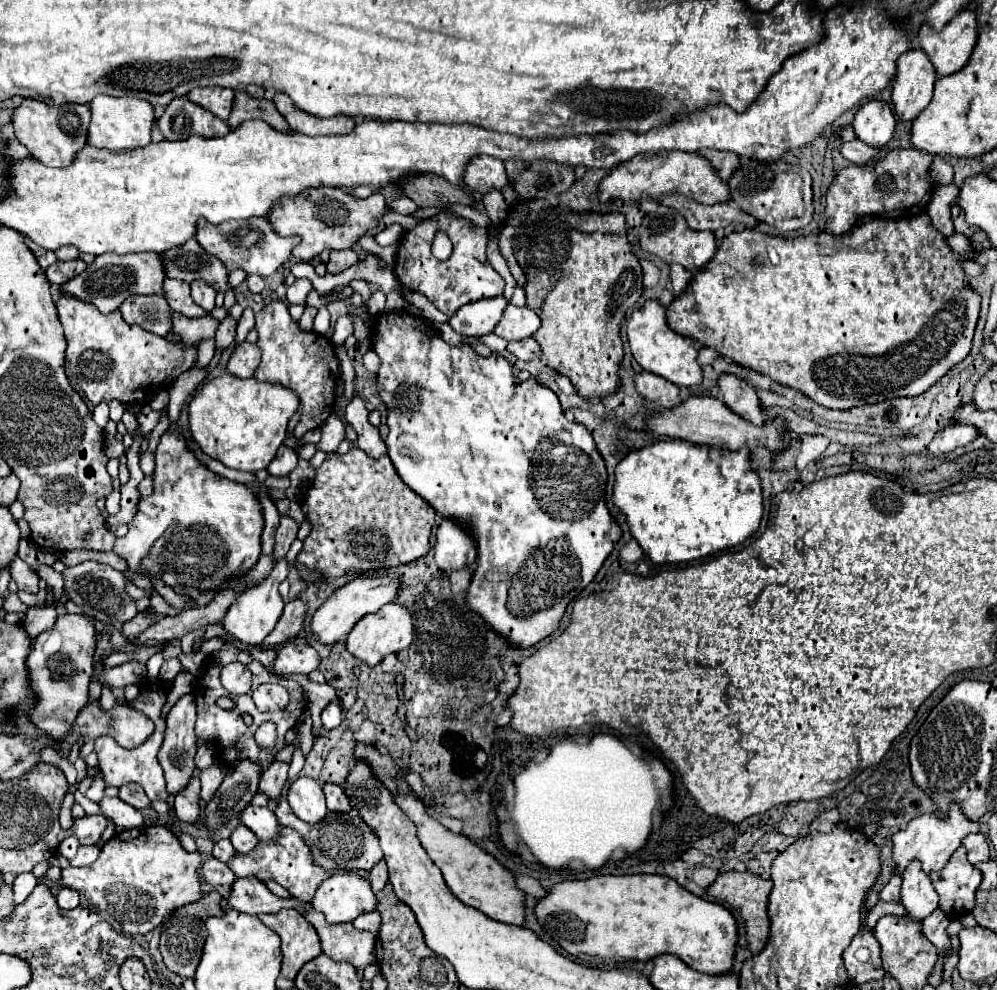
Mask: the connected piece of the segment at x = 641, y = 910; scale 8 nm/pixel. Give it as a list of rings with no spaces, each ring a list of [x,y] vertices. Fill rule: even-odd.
[[[594,876],[588,880],[558,882],[548,890],[544,898],[536,902],[534,916],[544,932],[576,960],[586,960],[592,964],[626,960],[646,962],[660,954],[674,954],[698,972],[724,974],[732,970],[732,956],[736,946],[736,920],[732,914],[720,904],[690,894],[668,876]]]

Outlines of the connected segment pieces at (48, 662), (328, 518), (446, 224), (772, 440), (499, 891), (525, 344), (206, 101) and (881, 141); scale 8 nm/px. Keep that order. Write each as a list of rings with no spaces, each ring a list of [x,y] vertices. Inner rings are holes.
[[[84,614],[58,616],[56,624],[42,632],[26,660],[38,706],[32,710],[32,722],[52,738],[64,738],[82,706],[88,704],[88,684],[94,674],[94,642],[98,632],[94,618]]]
[[[352,446],[346,454],[332,452],[326,456],[324,464],[316,470],[314,480],[306,488],[306,494],[302,498],[302,510],[304,510],[304,516],[312,522],[312,532],[304,540],[304,548],[298,554],[298,562],[308,570],[322,574],[324,578],[340,578],[346,574],[392,576],[398,570],[396,566],[414,562],[426,556],[430,550],[430,530],[436,516],[432,506],[424,502],[416,492],[412,492],[400,480],[388,456],[382,456],[374,462],[372,460],[374,458],[366,456],[358,446]],[[364,538],[370,538],[372,542],[364,546]],[[364,548],[368,554],[372,552],[376,560],[370,560],[370,556],[364,556]]]
[[[440,212],[434,218],[424,220],[420,226],[404,234],[400,252],[396,256],[394,272],[408,290],[422,292],[440,312],[452,316],[460,306],[468,302],[496,298],[504,292],[502,276],[490,266],[486,258],[486,242],[488,242],[488,230],[474,226],[470,220],[454,216],[452,212]],[[438,230],[448,232],[454,244],[454,252],[448,262],[436,260],[430,252],[430,244]]]
[[[690,396],[678,408],[652,416],[648,420],[648,428],[662,438],[668,436],[668,438],[688,440],[692,444],[726,446],[730,450],[748,448],[750,452],[756,452],[760,448],[768,452],[780,452],[786,446],[786,436],[792,434],[790,424],[784,418],[770,418],[764,422],[764,426],[754,426],[752,422],[746,422],[742,416],[734,414],[722,400],[710,398],[710,396],[696,396],[696,398]]]
[[[400,768],[396,776],[398,794],[394,796],[396,804],[404,810],[404,814],[416,824],[420,844],[426,848],[428,856],[434,860],[436,866],[440,866],[444,880],[452,894],[464,902],[466,906],[472,906],[486,914],[492,920],[504,922],[504,924],[516,924],[520,926],[524,922],[524,892],[516,888],[514,876],[510,876],[508,870],[504,870],[494,856],[478,848],[474,842],[470,842],[464,834],[454,834],[448,828],[444,828],[436,818],[428,814],[428,804],[412,790],[406,776],[410,774],[410,768]]]
[[[534,338],[518,340],[518,342],[508,342],[508,352],[512,352],[520,360],[536,360],[540,358],[540,346]]]
[[[200,86],[190,90],[186,96],[190,102],[206,108],[208,112],[216,114],[222,120],[228,120],[230,110],[232,110],[232,100],[234,100],[234,90],[232,88],[220,88],[220,86]]]
[[[870,100],[864,104],[852,122],[856,136],[870,146],[884,146],[894,134],[894,112],[884,100]]]

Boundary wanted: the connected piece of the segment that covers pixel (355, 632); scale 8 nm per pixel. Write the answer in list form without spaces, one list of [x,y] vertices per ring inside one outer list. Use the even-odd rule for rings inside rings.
[[[390,602],[382,606],[378,612],[368,614],[356,622],[356,626],[350,630],[346,638],[346,648],[354,658],[366,662],[368,666],[376,666],[386,654],[396,654],[408,648],[410,642],[412,642],[412,618],[404,606]]]

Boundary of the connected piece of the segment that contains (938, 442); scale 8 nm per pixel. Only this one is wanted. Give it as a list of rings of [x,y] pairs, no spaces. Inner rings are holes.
[[[952,424],[936,432],[934,440],[928,444],[928,452],[934,456],[952,452],[960,446],[966,446],[978,438],[978,430],[970,424]]]

